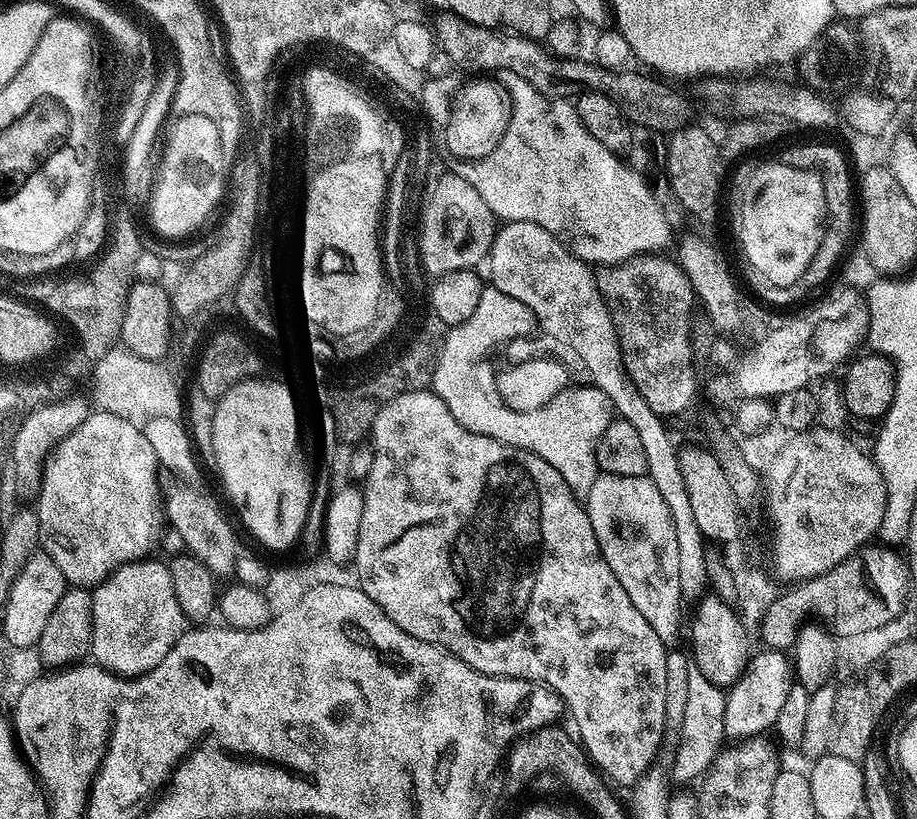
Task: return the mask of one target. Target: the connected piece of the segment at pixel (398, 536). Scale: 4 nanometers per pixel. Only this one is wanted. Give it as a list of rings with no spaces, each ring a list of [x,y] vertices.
[[[431,390],[402,393],[385,403],[379,409],[370,436],[371,439],[376,439],[376,458],[366,479],[368,488],[363,491],[362,530],[358,534],[358,550],[354,557],[358,587],[374,602],[378,602],[384,613],[395,624],[402,626],[406,634],[414,634],[414,638],[422,638],[422,642],[430,642],[439,648],[445,648],[447,652],[453,652],[462,662],[466,662],[466,666],[487,676],[530,680],[533,684],[557,692],[565,709],[569,713],[572,711],[572,720],[577,728],[575,731],[588,759],[617,789],[631,789],[650,771],[655,765],[652,763],[661,755],[662,748],[654,746],[662,746],[666,740],[658,738],[657,742],[652,726],[648,726],[646,730],[646,726],[642,726],[642,720],[660,716],[658,708],[663,708],[666,704],[666,658],[669,649],[631,604],[629,595],[607,565],[585,505],[577,500],[562,474],[558,474],[558,470],[554,470],[550,462],[521,448],[466,430],[466,426],[462,426],[458,418],[450,414],[446,402],[442,402],[442,398]]]

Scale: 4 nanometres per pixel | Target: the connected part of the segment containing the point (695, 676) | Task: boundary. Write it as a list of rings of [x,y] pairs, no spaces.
[[[695,662],[688,666],[687,701],[683,711],[682,726],[678,730],[680,740],[676,748],[672,772],[670,778],[673,783],[680,783],[686,786],[688,782],[703,777],[712,767],[723,742],[724,716],[725,716],[725,691],[716,684],[710,682],[700,670]]]

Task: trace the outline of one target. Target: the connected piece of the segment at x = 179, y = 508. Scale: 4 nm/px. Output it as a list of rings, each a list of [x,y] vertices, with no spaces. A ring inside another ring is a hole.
[[[176,482],[172,489],[162,496],[162,507],[167,523],[182,534],[187,551],[206,565],[217,578],[231,577],[236,571],[236,536],[228,525],[226,517],[220,513],[220,508],[208,496],[203,496],[196,488],[191,488],[188,482]]]

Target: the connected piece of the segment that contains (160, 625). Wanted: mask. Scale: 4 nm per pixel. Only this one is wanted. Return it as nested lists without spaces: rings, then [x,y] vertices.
[[[145,558],[122,565],[109,574],[103,582],[91,589],[92,594],[92,650],[91,659],[113,672],[115,676],[131,678],[152,672],[166,654],[178,643],[186,631],[182,606],[174,596],[174,582],[170,582],[170,570],[162,559]]]

